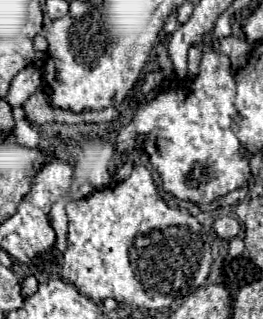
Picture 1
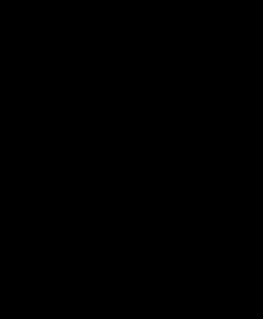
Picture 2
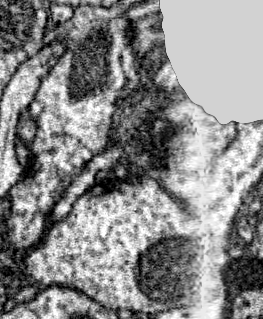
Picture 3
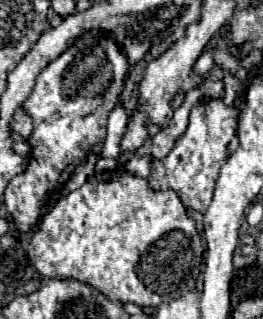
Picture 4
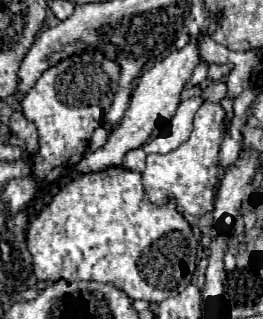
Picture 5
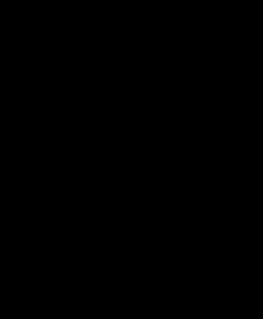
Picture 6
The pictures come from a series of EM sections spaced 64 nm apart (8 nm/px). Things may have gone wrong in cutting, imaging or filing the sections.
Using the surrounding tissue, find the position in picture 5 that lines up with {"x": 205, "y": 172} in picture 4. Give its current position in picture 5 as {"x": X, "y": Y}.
{"x": 205, "y": 170}

